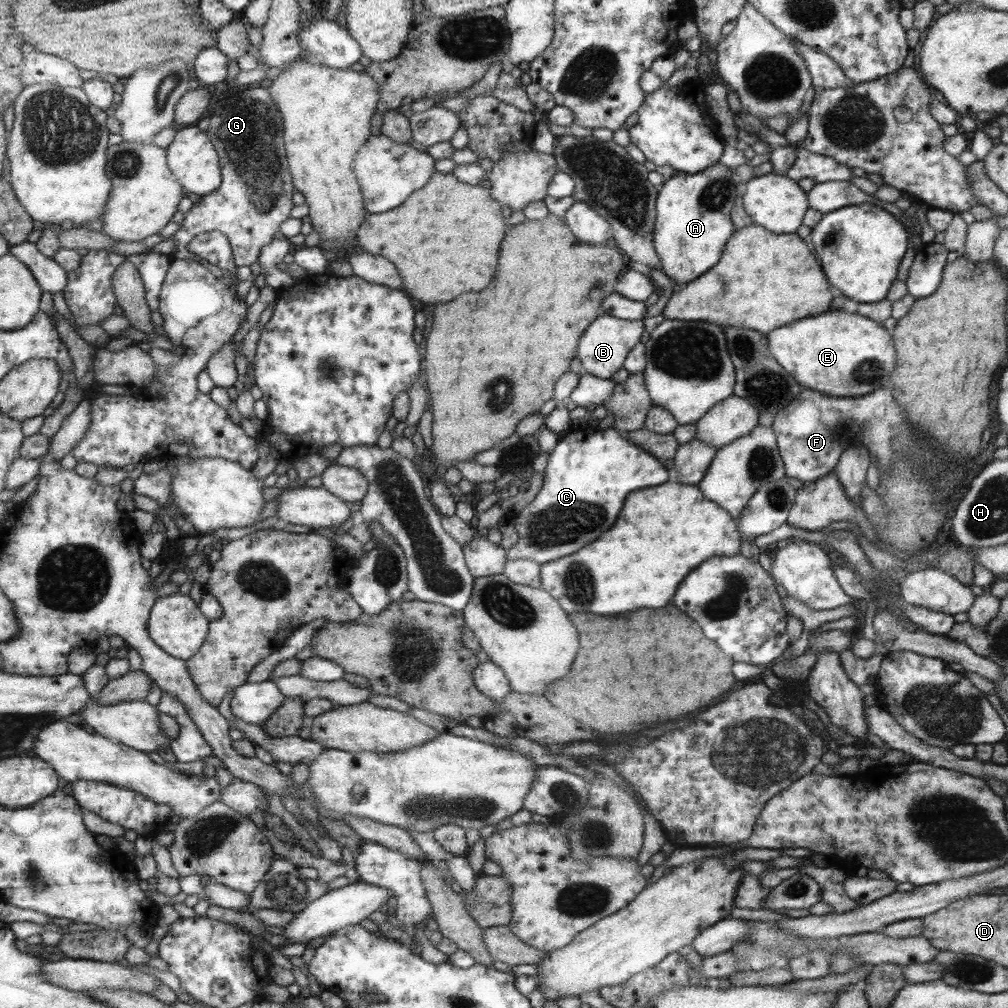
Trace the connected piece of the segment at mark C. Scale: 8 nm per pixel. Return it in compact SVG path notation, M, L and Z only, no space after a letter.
M613 426L605 430L571 427L558 440L548 457L545 470L542 488L536 497L519 512L510 514L512 524L518 530L519 539L508 550L508 560L528 558L542 565L574 554L582 546L598 540L604 532L608 532L614 526L614 518L620 514L622 504L630 492L660 486L668 480L668 470L650 452L630 442L625 431L616 430Z

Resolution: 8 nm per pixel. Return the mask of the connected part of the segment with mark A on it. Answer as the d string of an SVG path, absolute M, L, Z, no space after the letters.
M718 163L701 173L689 174L678 171L664 182L661 192L658 193L658 220L653 238L654 248L661 258L659 270L674 280L677 287L697 280L698 276L706 274L712 266L720 261L729 239L737 230L733 223L732 210L736 206L739 192L737 176L732 169L734 168L728 168Z

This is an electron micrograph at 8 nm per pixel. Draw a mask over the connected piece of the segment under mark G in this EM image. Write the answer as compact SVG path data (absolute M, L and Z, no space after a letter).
M252 85L233 92L236 96L218 100L209 107L208 128L200 128L206 130L205 134L220 156L221 186L210 194L200 196L192 209L186 212L180 229L170 236L174 239L174 250L170 255L173 259L194 261L197 256L189 252L189 243L200 233L218 230L232 244L234 262L238 266L250 266L261 257L266 244L275 240L274 234L280 224L290 218L295 207L292 194L296 188L288 156L282 146L282 142L285 143L282 134L284 119L273 102L270 90Z

